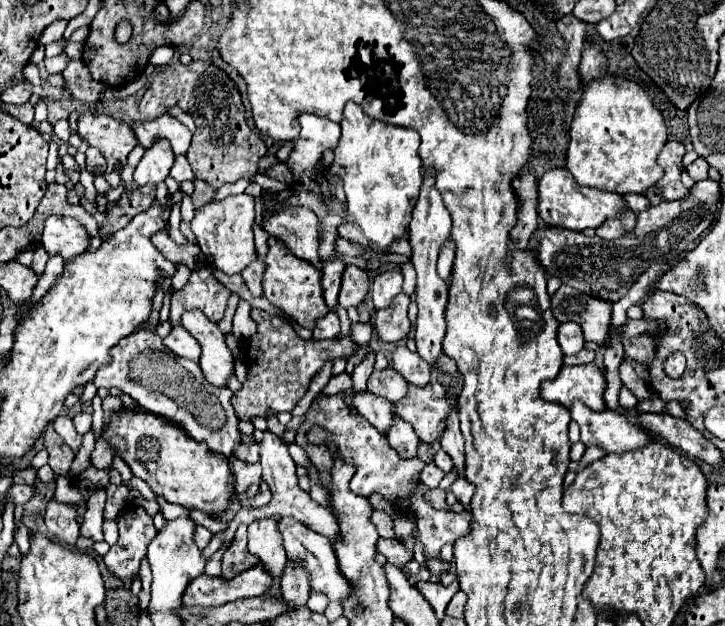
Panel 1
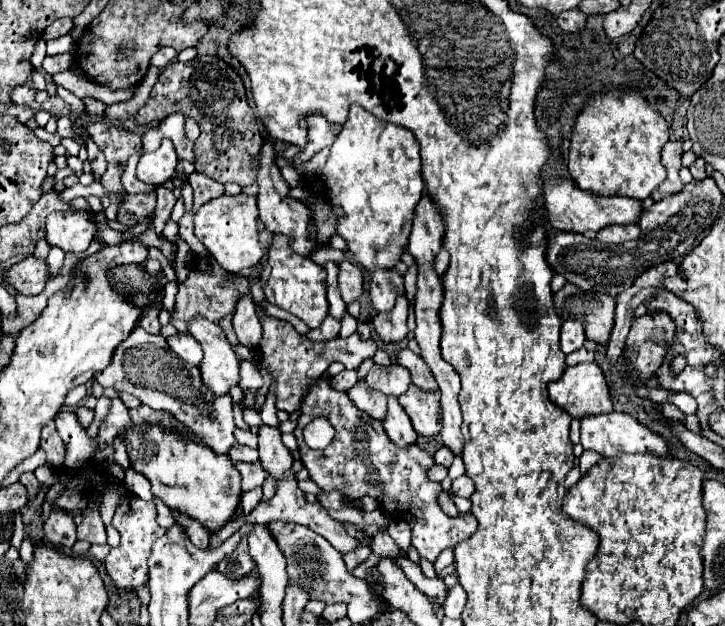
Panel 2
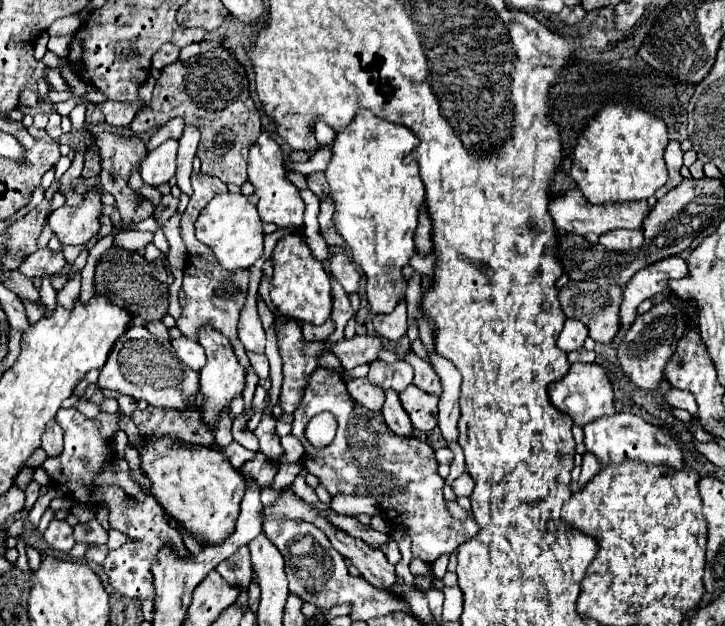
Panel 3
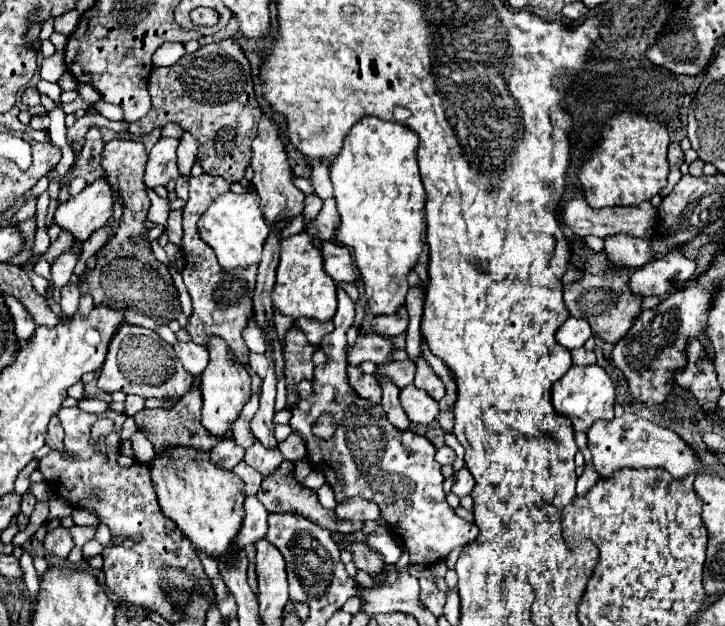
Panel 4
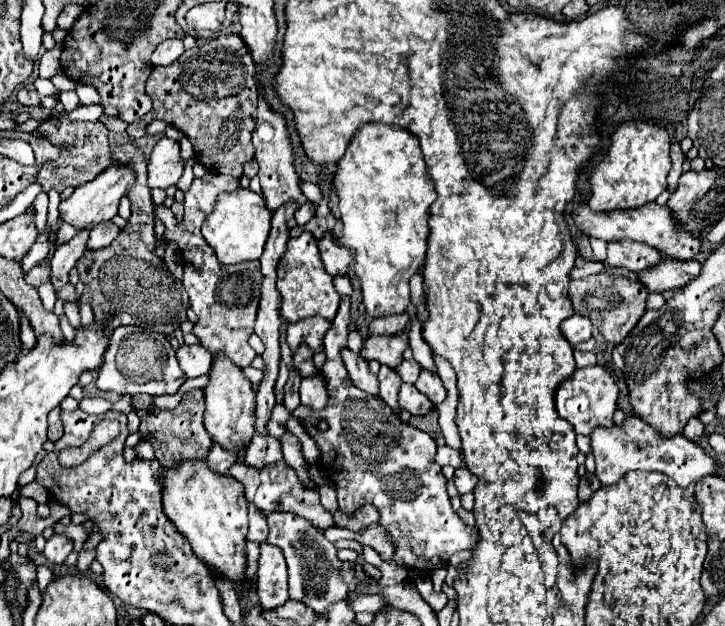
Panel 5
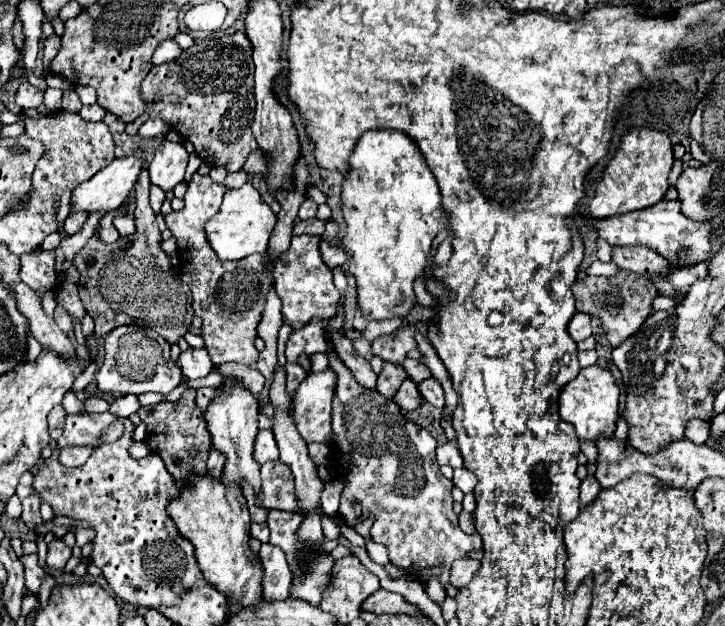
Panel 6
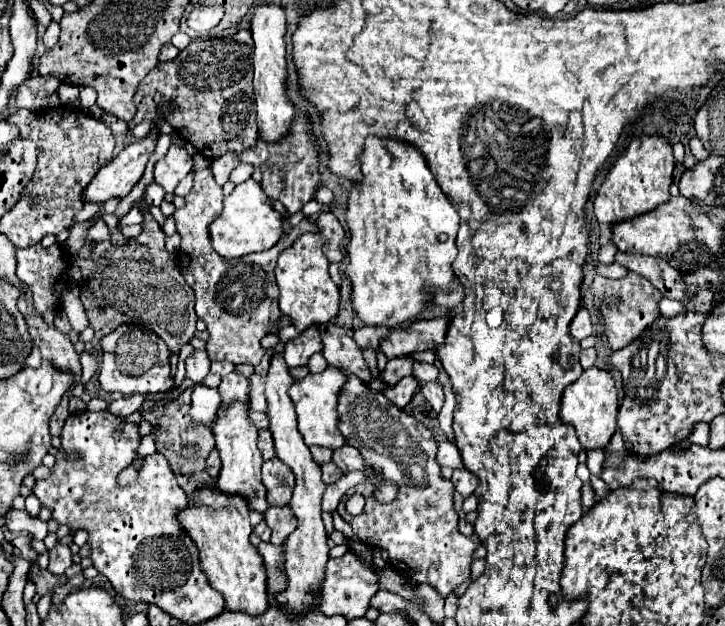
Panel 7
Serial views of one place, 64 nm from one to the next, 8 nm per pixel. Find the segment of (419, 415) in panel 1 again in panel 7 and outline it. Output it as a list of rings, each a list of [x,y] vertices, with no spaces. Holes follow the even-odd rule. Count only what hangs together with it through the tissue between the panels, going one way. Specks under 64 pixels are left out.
[[[406,376],[406,378],[402,378],[394,388],[384,388],[382,392],[384,392],[384,396],[386,396],[390,402],[394,402],[398,408],[406,408],[406,406],[410,404],[414,392],[416,392],[416,386],[418,386],[416,378],[414,378],[414,376]]]

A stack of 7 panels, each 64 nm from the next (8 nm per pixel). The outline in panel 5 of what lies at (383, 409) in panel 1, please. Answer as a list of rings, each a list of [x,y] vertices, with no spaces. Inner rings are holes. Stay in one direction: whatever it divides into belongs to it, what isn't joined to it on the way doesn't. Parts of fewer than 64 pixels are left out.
[[[342,350],[342,360],[344,360],[344,366],[348,370],[348,376],[352,380],[352,384],[372,396],[378,396],[378,378],[376,374],[372,374],[368,370],[368,364],[352,350]]]

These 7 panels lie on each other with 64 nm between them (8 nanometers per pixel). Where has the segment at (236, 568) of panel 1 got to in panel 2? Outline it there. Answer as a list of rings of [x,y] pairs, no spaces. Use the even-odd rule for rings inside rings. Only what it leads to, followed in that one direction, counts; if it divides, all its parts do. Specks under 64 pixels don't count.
[[[240,540],[240,544],[236,546],[234,554],[228,554],[220,564],[218,564],[218,572],[228,576],[228,578],[240,578],[250,574],[256,568],[256,562],[252,560],[252,556],[248,554],[248,544],[246,540]]]

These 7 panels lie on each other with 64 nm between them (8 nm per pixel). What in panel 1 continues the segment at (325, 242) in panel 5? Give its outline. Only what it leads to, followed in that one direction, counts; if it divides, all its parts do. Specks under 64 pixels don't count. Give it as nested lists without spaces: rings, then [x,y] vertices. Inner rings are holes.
[[[346,266],[344,276],[342,276],[342,288],[340,288],[340,296],[338,302],[342,308],[358,308],[370,288],[370,278],[364,270],[360,270],[358,266]]]

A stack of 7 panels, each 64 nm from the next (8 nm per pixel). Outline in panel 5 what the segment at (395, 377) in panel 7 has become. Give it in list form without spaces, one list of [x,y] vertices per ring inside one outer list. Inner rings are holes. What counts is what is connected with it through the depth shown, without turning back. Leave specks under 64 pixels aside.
[[[382,366],[380,372],[378,372],[378,380],[380,380],[380,398],[394,410],[400,414],[400,406],[398,406],[398,390],[402,386],[402,380],[400,376],[388,368],[388,366]]]

